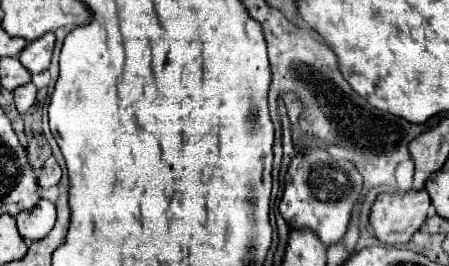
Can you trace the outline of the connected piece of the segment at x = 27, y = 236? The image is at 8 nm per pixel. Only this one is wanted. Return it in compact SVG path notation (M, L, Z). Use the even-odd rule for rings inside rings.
M41 200L31 212L21 212L17 218L17 230L27 244L45 238L55 224L55 206L49 200Z

